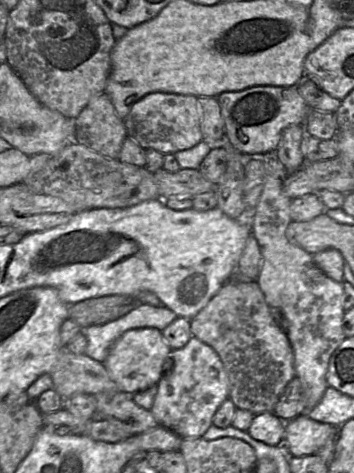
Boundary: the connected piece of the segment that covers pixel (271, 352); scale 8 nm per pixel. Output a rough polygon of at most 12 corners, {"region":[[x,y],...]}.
{"region":[[228,281],[190,320],[238,409],[270,412],[295,378],[256,281]]}

